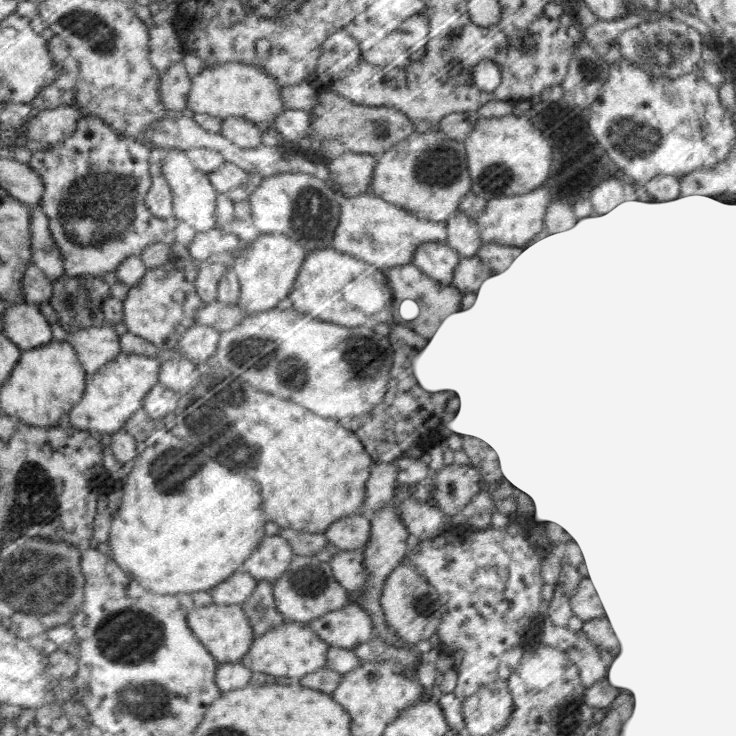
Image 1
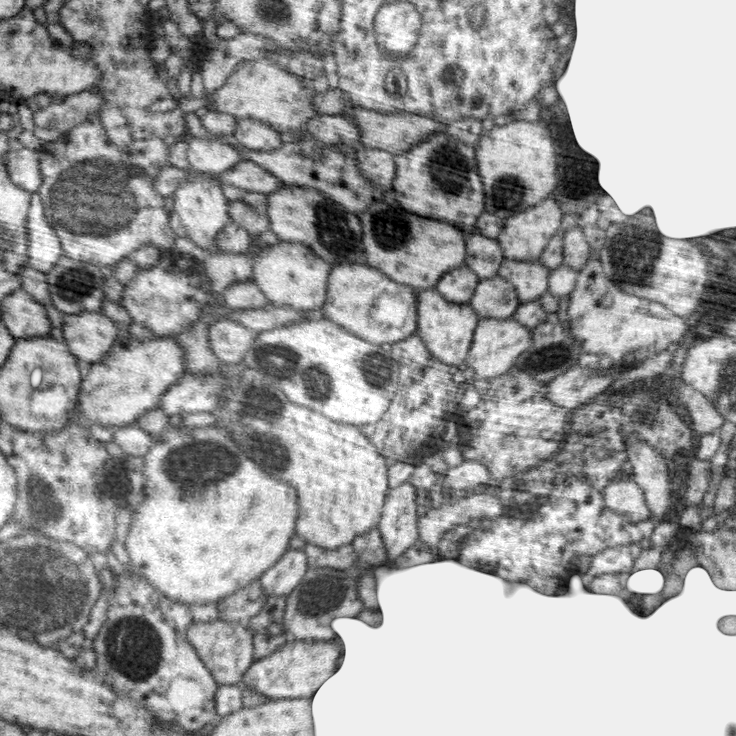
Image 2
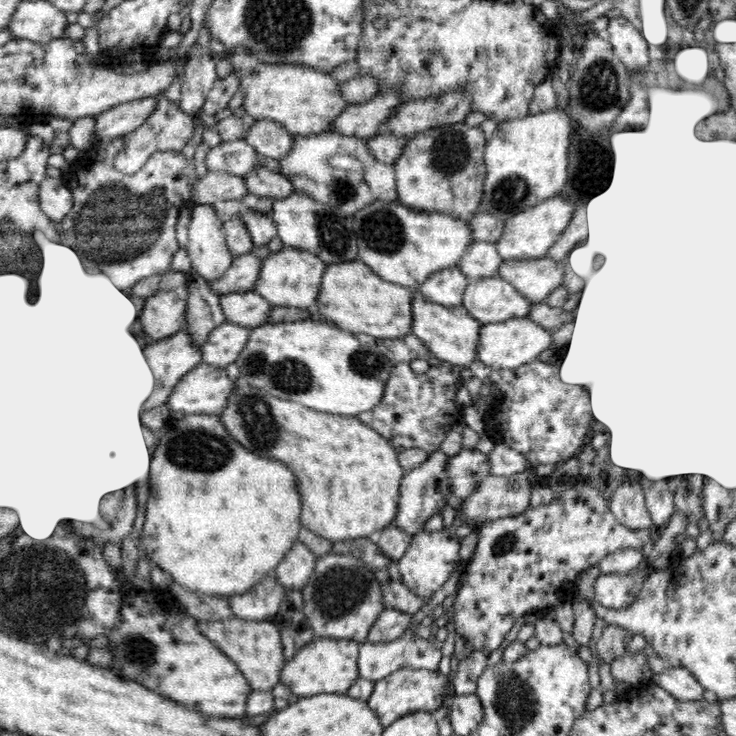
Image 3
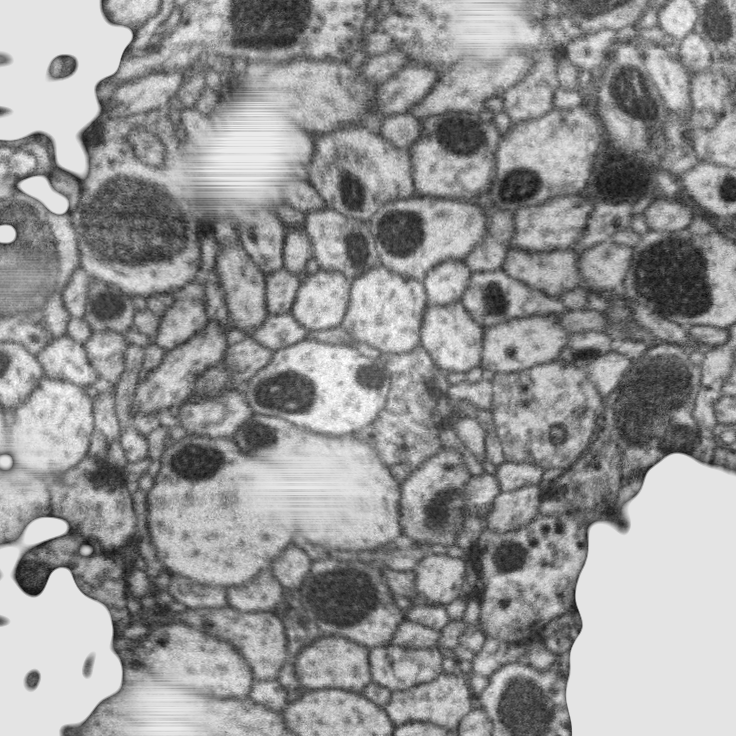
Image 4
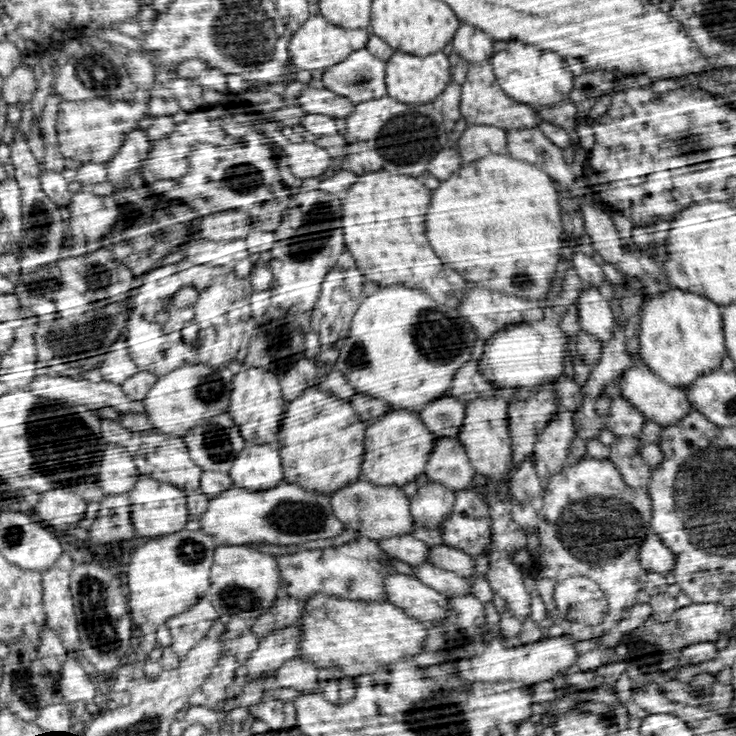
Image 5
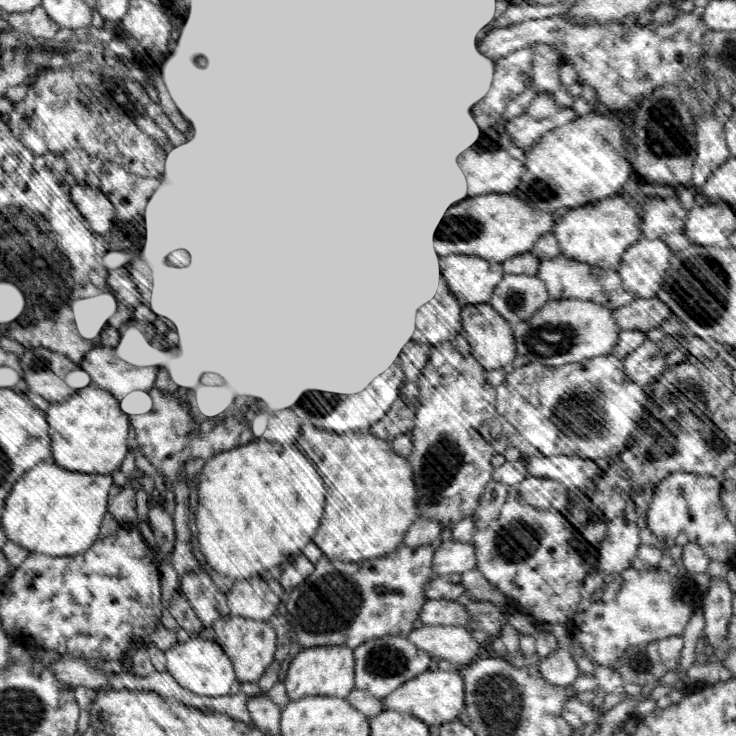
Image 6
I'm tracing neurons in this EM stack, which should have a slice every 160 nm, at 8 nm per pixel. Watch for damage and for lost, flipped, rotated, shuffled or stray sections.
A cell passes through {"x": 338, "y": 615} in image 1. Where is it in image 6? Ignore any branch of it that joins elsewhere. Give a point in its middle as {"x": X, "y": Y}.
{"x": 456, "y": 644}

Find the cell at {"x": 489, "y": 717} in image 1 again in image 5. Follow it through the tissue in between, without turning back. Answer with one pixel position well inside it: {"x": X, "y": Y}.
{"x": 292, "y": 7}

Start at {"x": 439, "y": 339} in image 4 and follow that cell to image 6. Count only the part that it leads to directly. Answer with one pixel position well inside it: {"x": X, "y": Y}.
{"x": 491, "y": 335}

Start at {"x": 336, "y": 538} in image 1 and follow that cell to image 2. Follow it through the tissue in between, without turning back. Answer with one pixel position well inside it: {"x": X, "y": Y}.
{"x": 370, "y": 547}

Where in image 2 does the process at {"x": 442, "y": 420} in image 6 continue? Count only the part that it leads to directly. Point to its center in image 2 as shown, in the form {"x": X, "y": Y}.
{"x": 398, "y": 524}

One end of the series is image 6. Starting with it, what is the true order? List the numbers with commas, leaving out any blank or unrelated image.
6, 5, 4, 3, 2, 1

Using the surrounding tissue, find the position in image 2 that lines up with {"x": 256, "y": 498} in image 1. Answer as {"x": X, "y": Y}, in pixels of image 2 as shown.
{"x": 277, "y": 503}

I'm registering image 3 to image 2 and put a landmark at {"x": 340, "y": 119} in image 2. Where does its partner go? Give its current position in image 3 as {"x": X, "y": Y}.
{"x": 339, "y": 111}

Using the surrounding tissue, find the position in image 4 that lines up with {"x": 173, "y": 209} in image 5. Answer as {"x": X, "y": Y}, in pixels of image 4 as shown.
{"x": 575, "y": 515}

